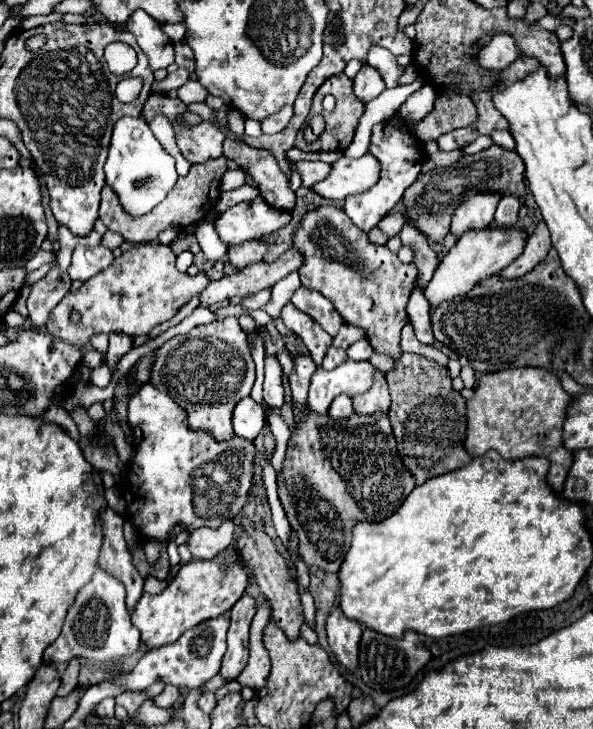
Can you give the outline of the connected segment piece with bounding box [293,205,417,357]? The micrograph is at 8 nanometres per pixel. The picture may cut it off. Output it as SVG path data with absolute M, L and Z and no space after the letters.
M333 205L307 213L297 227L293 247L305 253L305 265L299 269L301 283L331 299L349 325L363 327L377 353L399 357L401 329L407 323L405 305L417 277L415 265L401 263L387 247L371 245L367 233L353 225L343 209Z

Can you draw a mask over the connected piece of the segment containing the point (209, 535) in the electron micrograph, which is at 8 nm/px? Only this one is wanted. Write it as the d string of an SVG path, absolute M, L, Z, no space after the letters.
M223 521L223 525L219 529L197 527L197 529L189 531L187 547L193 557L211 559L235 539L235 533L237 533L237 525L233 521Z

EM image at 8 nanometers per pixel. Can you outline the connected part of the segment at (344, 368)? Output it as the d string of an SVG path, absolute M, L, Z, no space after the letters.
M347 359L333 371L325 371L317 367L317 371L311 377L311 389L309 389L309 409L317 415L327 415L331 401L345 393L345 395L359 395L373 387L375 375L379 369L371 365L369 361L351 361Z

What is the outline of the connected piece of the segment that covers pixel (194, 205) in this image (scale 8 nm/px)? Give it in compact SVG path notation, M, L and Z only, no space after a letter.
M217 157L217 159L209 159L205 163L193 163L189 169L189 175L179 177L175 187L167 193L167 197L149 213L145 213L143 217L133 217L129 215L123 205L119 203L119 197L115 195L115 191L105 185L101 191L101 207L99 207L99 219L105 223L105 227L109 231L115 231L119 235L123 235L123 239L127 243L147 243L147 241L157 241L159 233L169 229L169 227L179 227L185 229L189 225L197 225L199 221L203 221L203 217L219 203L219 183L223 179L227 171L227 159L225 157Z

